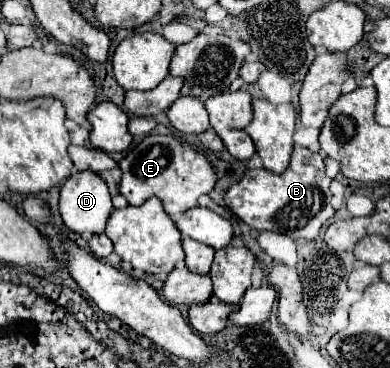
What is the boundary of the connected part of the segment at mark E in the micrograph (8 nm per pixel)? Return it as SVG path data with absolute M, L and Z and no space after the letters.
M172 135L144 137L118 165L122 169L122 181L118 185L120 195L124 195L130 205L142 205L148 197L154 195L162 201L164 211L170 217L192 209L198 197L210 193L216 183L216 173L212 171L208 159Z

